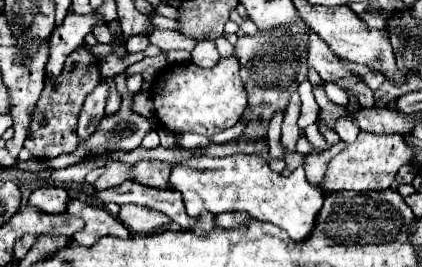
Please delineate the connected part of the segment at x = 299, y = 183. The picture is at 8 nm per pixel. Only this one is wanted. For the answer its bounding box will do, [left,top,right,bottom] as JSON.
[168,148,322,240]

